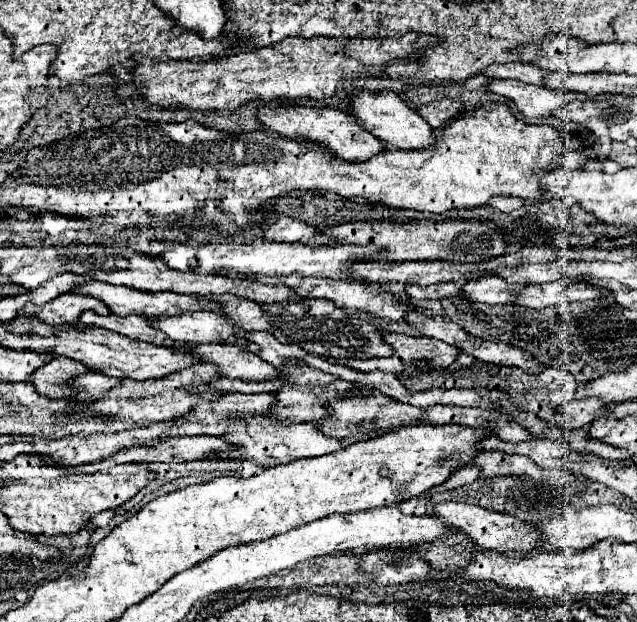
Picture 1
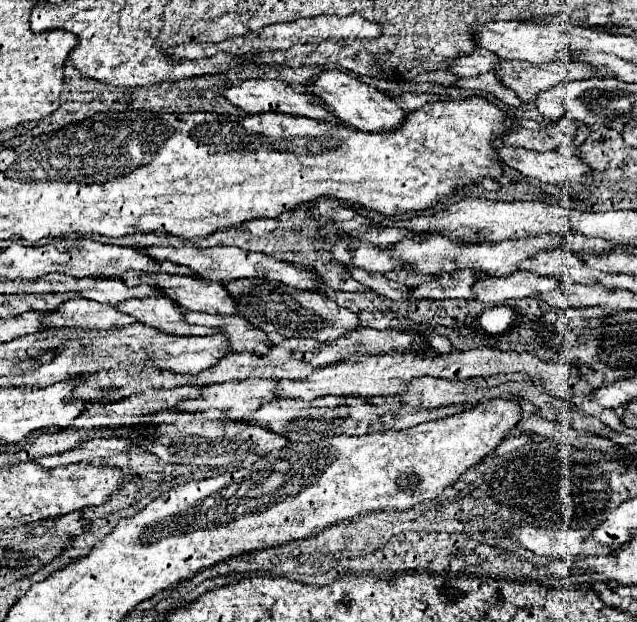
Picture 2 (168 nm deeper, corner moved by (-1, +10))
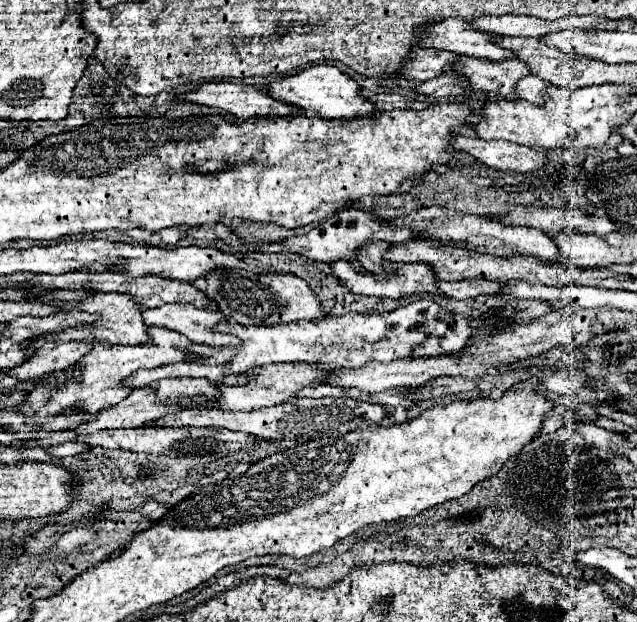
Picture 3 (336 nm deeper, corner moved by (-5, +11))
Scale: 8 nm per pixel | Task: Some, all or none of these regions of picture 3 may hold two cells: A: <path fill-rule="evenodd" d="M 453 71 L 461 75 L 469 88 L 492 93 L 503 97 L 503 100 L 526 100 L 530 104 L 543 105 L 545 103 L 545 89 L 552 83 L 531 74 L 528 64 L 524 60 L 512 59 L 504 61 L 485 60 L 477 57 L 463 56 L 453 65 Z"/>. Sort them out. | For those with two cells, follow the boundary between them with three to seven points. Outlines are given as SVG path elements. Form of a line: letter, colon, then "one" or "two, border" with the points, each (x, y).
A: two, border (530, 74), (525, 75), (515, 85), (515, 91), (519, 98)

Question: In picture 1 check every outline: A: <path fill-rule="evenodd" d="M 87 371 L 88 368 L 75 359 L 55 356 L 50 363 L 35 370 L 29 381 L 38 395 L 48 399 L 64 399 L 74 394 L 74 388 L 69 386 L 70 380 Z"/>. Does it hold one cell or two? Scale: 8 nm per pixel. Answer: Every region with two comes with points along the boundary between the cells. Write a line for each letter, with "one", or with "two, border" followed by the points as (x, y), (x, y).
A: one

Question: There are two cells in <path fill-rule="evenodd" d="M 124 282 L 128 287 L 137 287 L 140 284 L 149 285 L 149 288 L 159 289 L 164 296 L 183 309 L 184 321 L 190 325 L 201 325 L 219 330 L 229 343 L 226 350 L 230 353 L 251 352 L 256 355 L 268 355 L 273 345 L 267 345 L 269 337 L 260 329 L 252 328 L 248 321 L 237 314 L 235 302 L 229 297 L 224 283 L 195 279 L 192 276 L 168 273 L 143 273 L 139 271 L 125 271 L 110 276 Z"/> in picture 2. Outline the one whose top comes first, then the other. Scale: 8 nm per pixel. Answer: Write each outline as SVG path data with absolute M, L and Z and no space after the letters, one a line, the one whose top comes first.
M125 271L110 276L124 282L128 287L137 287L140 284L149 285L149 288L159 289L164 296L176 304L177 307L188 311L204 311L210 314L234 315L237 314L235 302L229 297L224 283L195 279L192 276L168 273L143 273L139 271Z
M183 310L184 321L190 325L201 325L219 330L229 343L226 350L230 353L251 352L268 355L273 345L267 345L269 337L260 329L252 328L248 321L238 314L220 315L204 311Z

